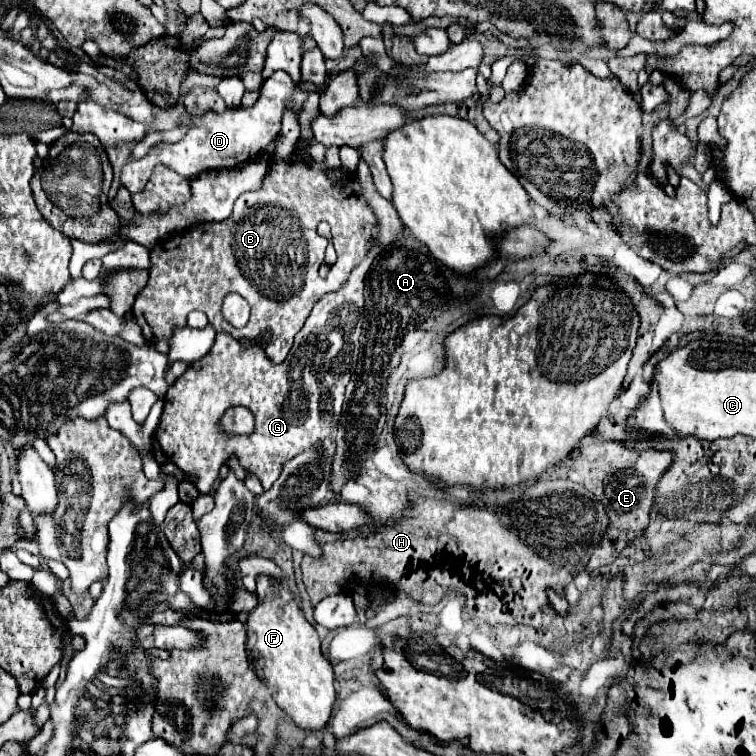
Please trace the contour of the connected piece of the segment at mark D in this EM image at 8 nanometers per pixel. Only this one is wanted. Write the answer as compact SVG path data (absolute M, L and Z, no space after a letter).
M278 70L274 72L270 78L264 80L262 84L262 94L258 98L258 102L252 108L226 108L222 114L216 112L204 112L200 116L190 116L190 114L182 114L180 124L192 124L192 128L186 132L186 136L180 142L158 142L144 158L134 160L128 158L128 162L122 168L120 174L120 182L122 186L128 188L130 194L142 192L142 188L146 186L152 168L162 164L174 172L178 172L180 176L198 176L200 172L206 170L218 170L218 168L234 168L234 164L242 164L246 160L252 160L254 156L260 156L260 152L276 138L278 130L280 130L280 120L282 120L282 112L284 112L284 98L286 96L294 96L294 112L300 112L302 102L308 98L308 92L302 92L294 86L292 78Z

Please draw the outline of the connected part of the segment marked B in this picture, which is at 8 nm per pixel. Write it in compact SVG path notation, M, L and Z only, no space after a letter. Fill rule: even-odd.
M336 146L326 148L322 162L298 154L286 160L272 156L260 190L242 194L234 202L230 218L190 226L156 244L150 250L148 284L132 306L134 320L142 328L146 342L156 346L158 352L166 352L170 328L184 328L186 316L192 310L202 310L210 324L236 340L258 340L264 332L270 332L272 346L280 352L266 352L266 356L278 364L286 360L288 352L284 350L292 346L294 336L288 336L284 328L294 324L296 316L298 322L304 322L306 312L312 312L312 306L322 294L334 292L344 284L350 268L366 258L366 244L376 232L378 222L358 184L358 170L348 174L344 184L328 178L328 172L336 170L344 170ZM320 220L332 226L330 240L318 236L316 226ZM328 244L336 248L338 260L328 278L320 278L318 268L324 262ZM302 286L308 286L308 290ZM232 292L240 294L252 308L246 328L234 328L222 316L222 302Z

